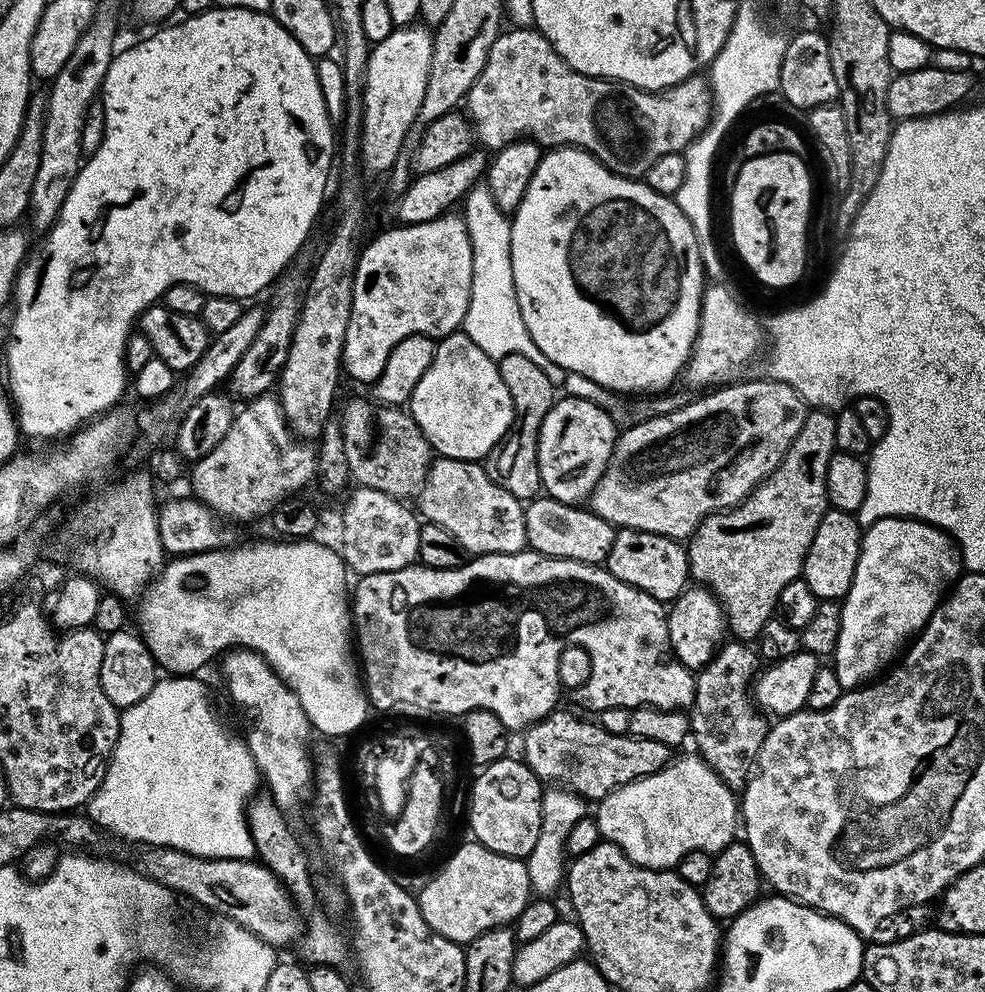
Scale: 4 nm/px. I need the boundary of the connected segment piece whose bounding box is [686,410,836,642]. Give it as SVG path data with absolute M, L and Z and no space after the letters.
M809 411L798 438L794 438L790 450L786 450L778 467L761 484L757 484L756 489L741 504L706 516L696 528L696 533L687 541L691 579L715 596L724 609L731 635L736 635L733 637L741 641L755 641L762 626L773 619L782 590L786 590L790 582L801 579L808 547L814 540L824 513L830 508L826 494L826 466L830 466L830 458L836 446L835 425L836 417L831 411Z

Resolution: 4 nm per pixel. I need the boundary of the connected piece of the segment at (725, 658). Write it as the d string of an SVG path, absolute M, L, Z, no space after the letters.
M725 643L714 659L701 668L696 676L696 703L690 709L690 736L693 741L696 739L695 751L724 779L729 788L736 790L747 781L769 725L764 724L763 718L759 716L761 713L750 699L750 685L758 672L757 653L747 643L732 643L736 644Z

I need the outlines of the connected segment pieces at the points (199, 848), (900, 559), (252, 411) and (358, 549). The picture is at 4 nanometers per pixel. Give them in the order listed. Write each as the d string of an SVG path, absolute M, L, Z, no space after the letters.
M175 674L167 677L168 684L158 682L142 702L123 709L120 713L120 733L116 749L112 752L112 758L108 762L108 772L104 781L100 783L100 789L90 801L90 819L93 824L121 836L124 840L137 840L143 846L155 846L157 848L177 848L178 851L188 852L190 855L204 857L208 860L252 860L256 856L256 847L252 842L252 836L248 833L246 821L246 809L257 791L258 769L254 758L250 754L247 743L243 739L234 740L216 721L212 708L208 705L208 692L204 684L195 675L177 676Z
M907 516L882 518L867 525L862 532L860 557L857 569L854 570L853 584L840 606L842 630L838 630L834 671L841 689L855 690L867 685L873 678L879 677L885 671L884 663L896 651L899 653L913 639L914 634L919 633L927 624L942 597L955 585L961 575L960 549L956 541L941 528L935 528L924 520L914 520Z
M265 394L262 396L256 397L255 400L247 401L243 405L244 408L235 413L232 418L232 424L229 426L229 430L227 430L225 437L222 438L220 442L216 446L214 446L214 450L210 450L210 454L206 454L200 460L195 461L191 465L192 468L192 488L194 491L195 499L199 500L201 504L204 504L205 507L210 509L211 512L215 512L217 516L223 518L225 521L228 520L256 520L259 516L267 517L269 513L271 513L272 509L276 507L277 504L280 503L281 500L289 499L293 494L299 493L296 492L299 488L304 487L306 484L310 483L311 480L314 480L316 476L316 454L317 449L313 447L311 443L305 442L295 436L293 436L290 429L288 429L288 423L286 422L286 418L282 414L282 410L280 409L279 399L275 395Z
M356 486L348 494L344 513L340 516L338 543L338 551L345 565L353 573L356 571L357 577L413 567L417 563L418 530L421 525L417 513L413 509L412 513L403 499L382 494L382 490Z

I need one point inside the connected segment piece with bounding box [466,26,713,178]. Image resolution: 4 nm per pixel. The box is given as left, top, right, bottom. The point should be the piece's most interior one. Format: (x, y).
(526, 90)

